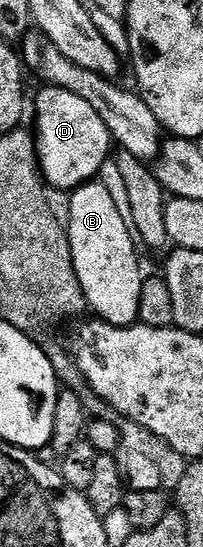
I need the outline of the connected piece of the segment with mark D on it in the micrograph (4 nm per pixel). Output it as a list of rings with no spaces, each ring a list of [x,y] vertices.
[[[51,85],[43,88],[45,91],[36,99],[36,131],[34,130],[34,142],[38,156],[38,166],[43,178],[49,184],[61,187],[65,193],[80,187],[83,183],[91,183],[97,178],[96,175],[104,167],[104,162],[113,154],[114,140],[108,132],[107,125],[96,110],[87,103],[80,95],[70,93],[61,87]]]

